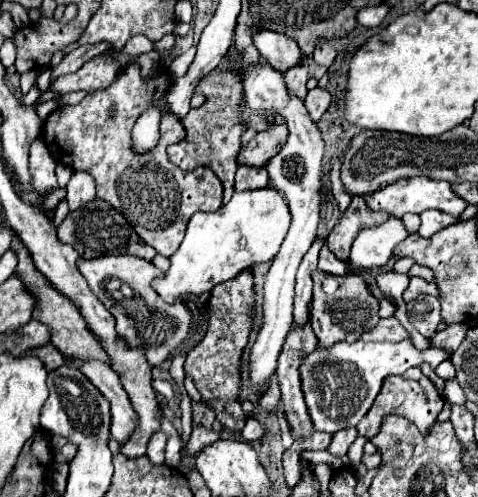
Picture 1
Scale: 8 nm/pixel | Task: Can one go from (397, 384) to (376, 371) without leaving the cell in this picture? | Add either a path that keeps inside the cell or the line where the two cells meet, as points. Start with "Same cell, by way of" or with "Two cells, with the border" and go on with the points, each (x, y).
Two cells, with the border (356, 428), (360, 421), (363, 421), (366, 413), (372, 408), (376, 397), (380, 394), (386, 377), (404, 374), (412, 367), (419, 368)

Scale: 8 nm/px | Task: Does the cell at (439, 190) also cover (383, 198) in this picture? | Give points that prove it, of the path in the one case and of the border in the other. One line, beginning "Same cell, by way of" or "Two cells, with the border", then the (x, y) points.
Same cell, by way of (417, 190)

